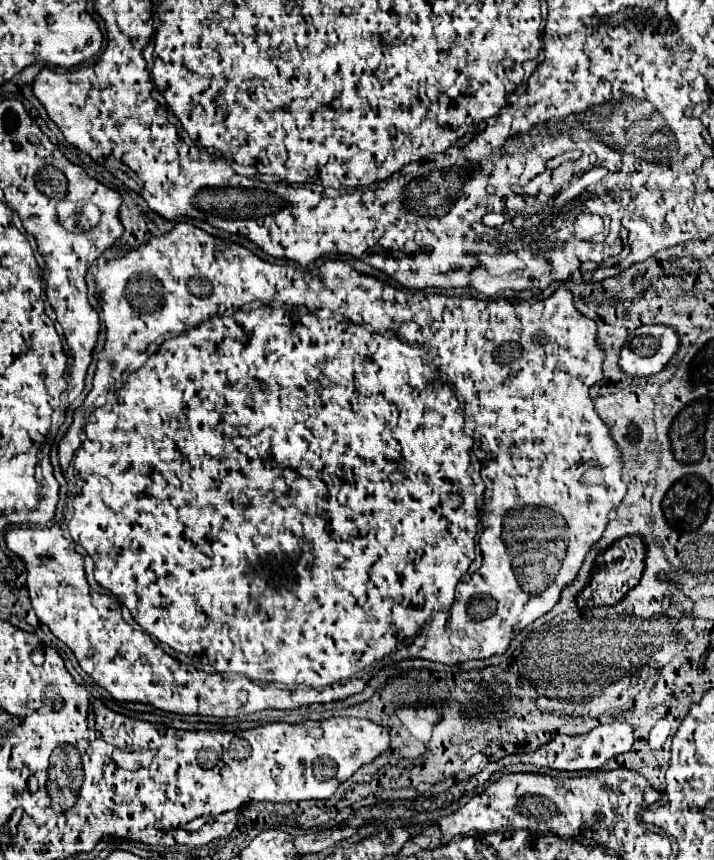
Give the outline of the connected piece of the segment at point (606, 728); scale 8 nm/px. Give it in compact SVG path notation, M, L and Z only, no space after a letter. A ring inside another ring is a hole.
M610 722L610 724L600 724L594 730L582 734L582 736L556 736L550 744L542 744L534 752L524 752L524 754L514 754L508 758L502 758L498 762L488 764L479 774L475 776L479 785L483 785L490 778L492 772L514 764L514 762L530 762L536 766L548 766L548 768L560 768L560 770L594 770L606 764L606 760L628 752L632 748L632 726L626 722Z

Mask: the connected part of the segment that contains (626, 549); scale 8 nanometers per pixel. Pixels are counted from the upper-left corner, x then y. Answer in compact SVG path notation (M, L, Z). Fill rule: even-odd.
M624 536L618 542L614 542L610 548L602 550L598 554L600 562L608 562L614 564L608 570L600 570L600 572L592 572L590 576L590 584L576 596L576 604L578 608L594 608L594 606L612 606L616 602L620 602L624 598L624 594L634 588L634 584L640 580L640 574L644 570L644 544L640 540L640 536Z

